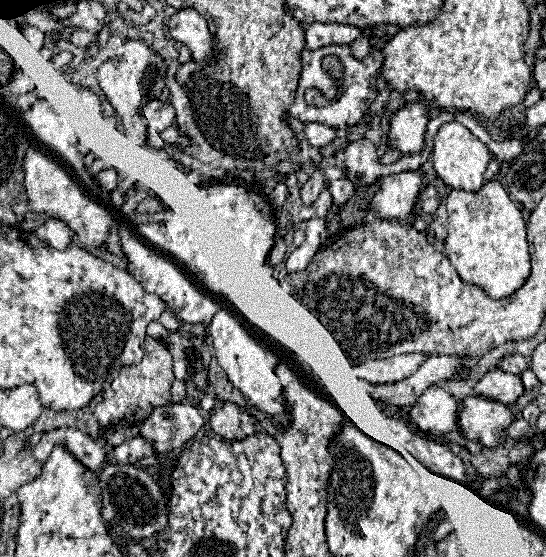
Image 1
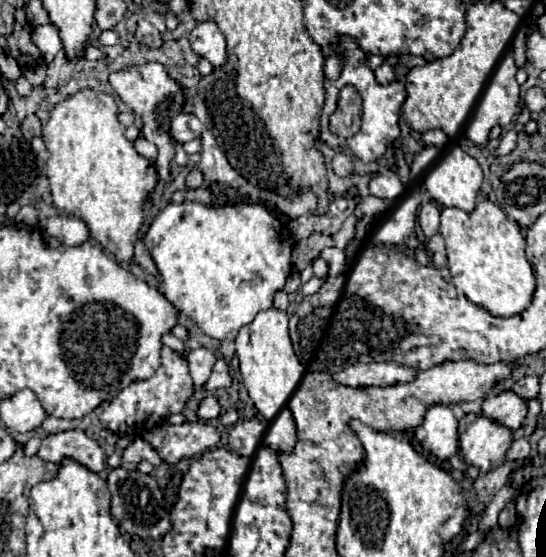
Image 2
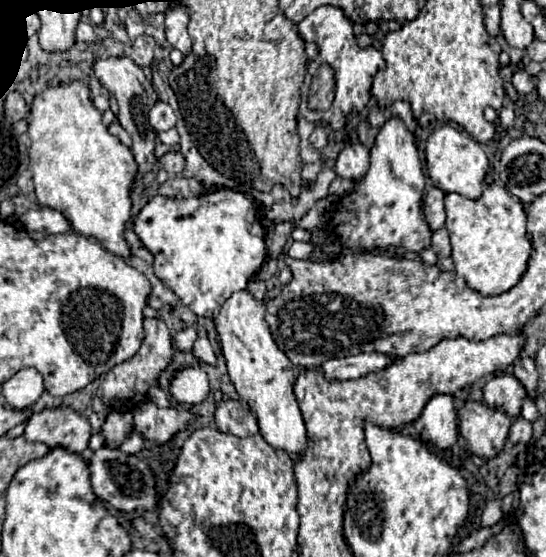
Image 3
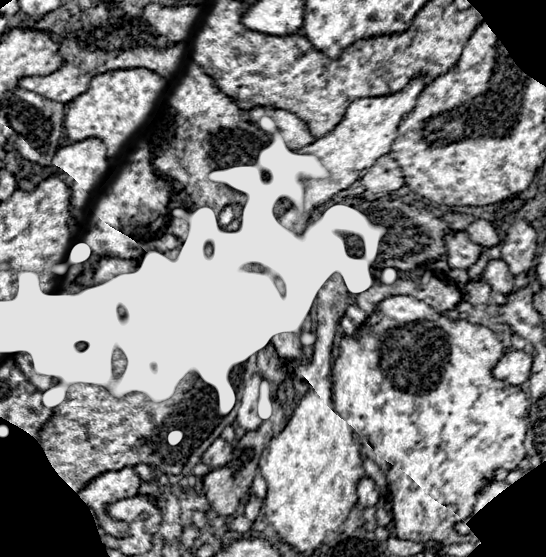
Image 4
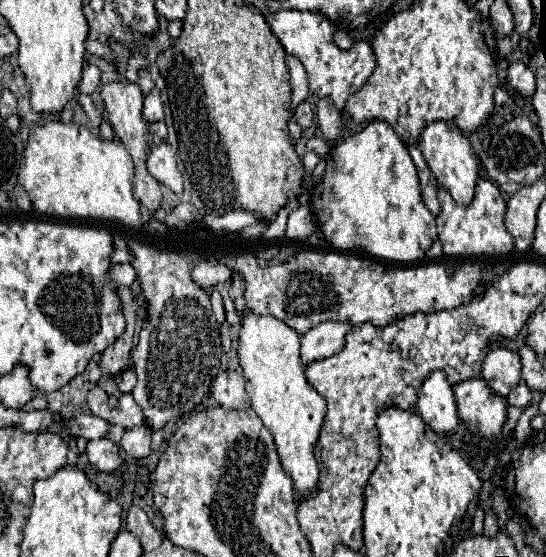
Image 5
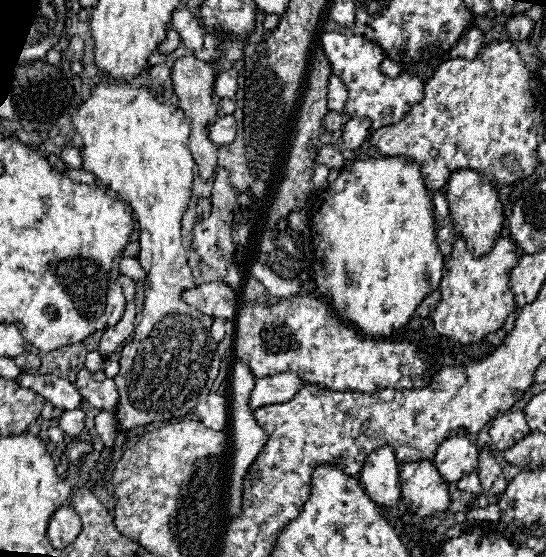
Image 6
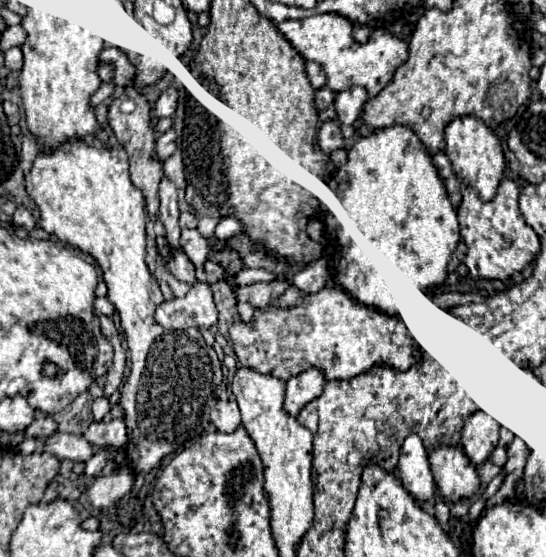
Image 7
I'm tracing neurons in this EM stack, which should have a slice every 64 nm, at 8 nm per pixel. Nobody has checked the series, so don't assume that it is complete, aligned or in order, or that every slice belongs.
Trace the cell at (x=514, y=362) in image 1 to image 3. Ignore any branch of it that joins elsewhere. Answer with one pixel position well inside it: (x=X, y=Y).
(x=525, y=371)

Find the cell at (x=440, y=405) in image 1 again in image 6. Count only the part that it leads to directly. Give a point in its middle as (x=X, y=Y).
(x=380, y=478)

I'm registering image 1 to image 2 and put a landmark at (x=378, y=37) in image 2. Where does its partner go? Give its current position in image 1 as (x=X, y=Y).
(x=358, y=7)

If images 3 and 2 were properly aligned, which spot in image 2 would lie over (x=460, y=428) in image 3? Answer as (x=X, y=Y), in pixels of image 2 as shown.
(x=459, y=444)

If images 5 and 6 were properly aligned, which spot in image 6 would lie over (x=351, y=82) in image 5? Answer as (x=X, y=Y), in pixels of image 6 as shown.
(x=389, y=112)

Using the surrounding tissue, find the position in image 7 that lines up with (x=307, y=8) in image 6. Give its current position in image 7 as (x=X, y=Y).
(x=228, y=3)

